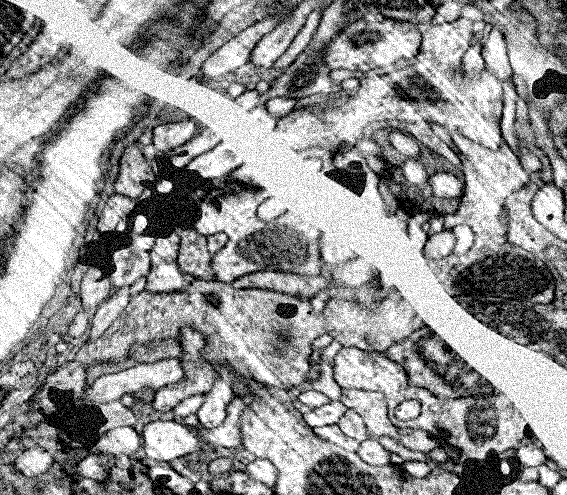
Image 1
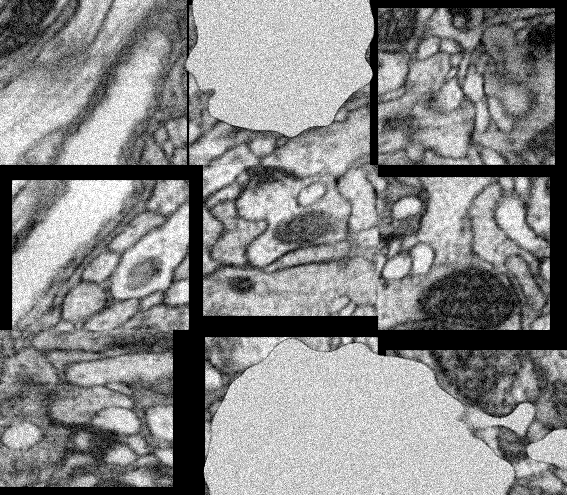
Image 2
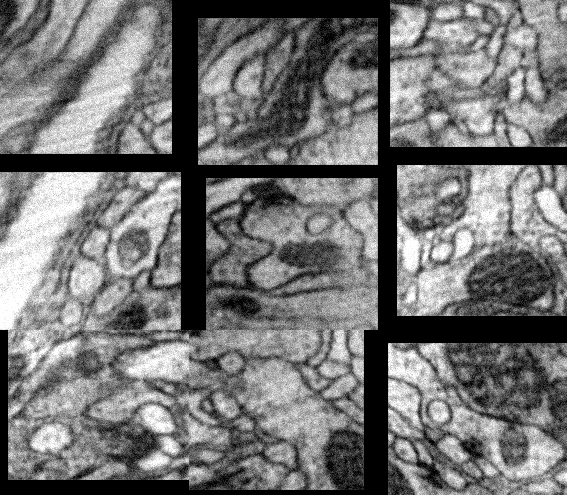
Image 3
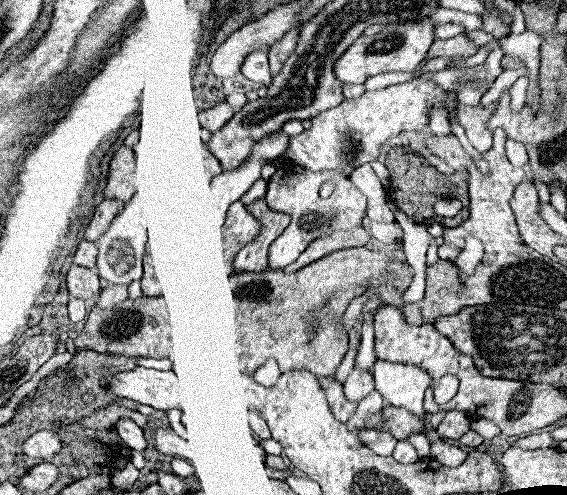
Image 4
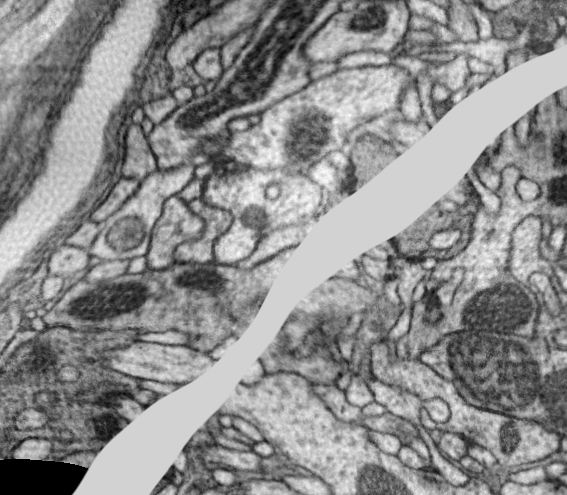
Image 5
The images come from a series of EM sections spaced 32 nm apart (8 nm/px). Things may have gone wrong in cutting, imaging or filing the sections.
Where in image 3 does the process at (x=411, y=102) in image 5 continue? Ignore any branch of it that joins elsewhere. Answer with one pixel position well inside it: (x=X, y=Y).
(x=437, y=121)

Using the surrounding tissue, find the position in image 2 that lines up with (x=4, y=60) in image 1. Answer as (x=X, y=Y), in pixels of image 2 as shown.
(x=39, y=39)

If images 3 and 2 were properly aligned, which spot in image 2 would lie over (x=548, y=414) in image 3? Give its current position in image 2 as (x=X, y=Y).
(x=548, y=412)

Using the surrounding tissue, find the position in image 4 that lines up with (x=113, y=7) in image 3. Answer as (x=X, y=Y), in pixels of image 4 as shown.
(x=118, y=19)

